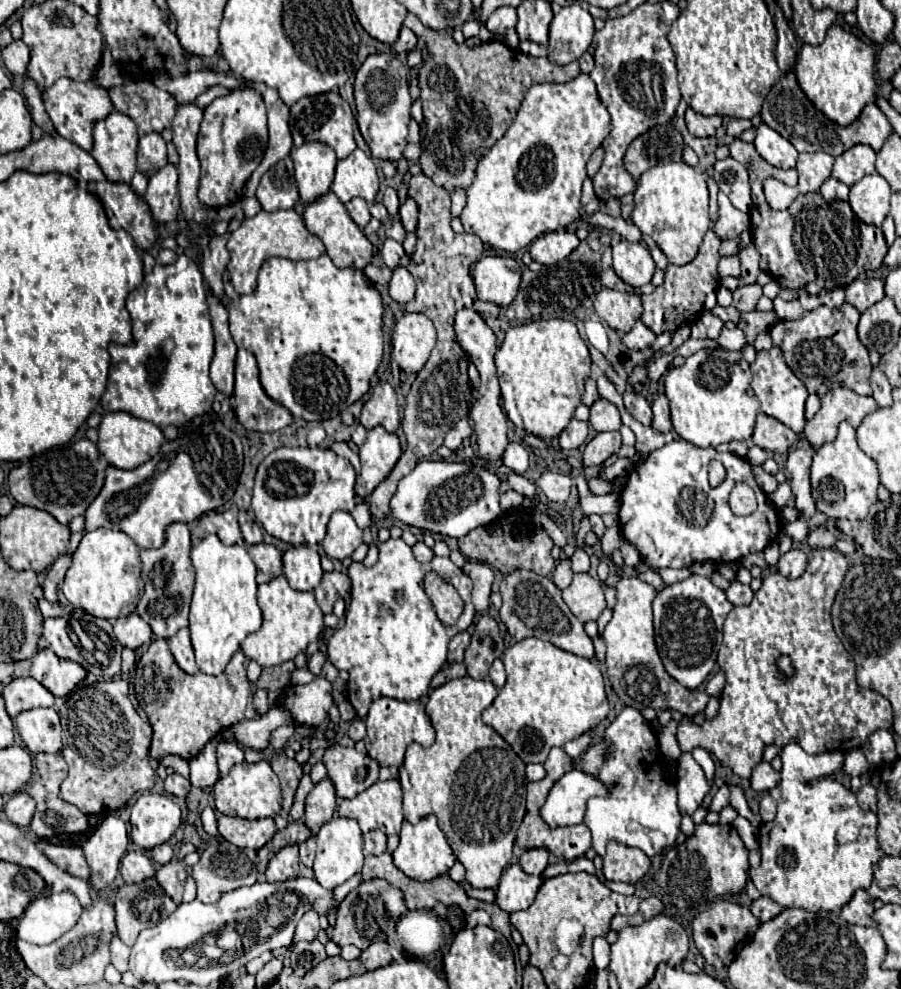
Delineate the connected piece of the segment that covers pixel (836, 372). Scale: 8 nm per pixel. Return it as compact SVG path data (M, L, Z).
M847 302L835 310L829 310L827 306L819 306L807 312L799 320L775 322L769 328L769 336L773 338L773 346L781 348L787 366L807 386L811 394L823 396L833 386L841 384L845 388L855 390L861 396L869 396L871 362L867 348L861 344L857 336L857 322L859 322L859 312Z

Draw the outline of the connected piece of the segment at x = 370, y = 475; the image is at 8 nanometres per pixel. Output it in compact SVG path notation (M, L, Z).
M375 426L365 444L359 448L361 474L355 484L357 498L367 498L393 470L401 456L401 444L397 434L389 434L383 426Z

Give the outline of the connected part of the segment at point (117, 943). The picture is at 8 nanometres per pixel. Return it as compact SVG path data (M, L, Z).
M113 936L113 940L109 942L109 952L111 952L111 964L113 964L119 972L125 972L125 970L127 970L129 948L127 948L117 936Z

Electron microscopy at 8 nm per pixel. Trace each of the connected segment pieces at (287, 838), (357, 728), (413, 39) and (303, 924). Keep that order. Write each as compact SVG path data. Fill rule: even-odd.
M299 820L299 822L291 822L283 832L279 832L267 846L265 846L265 850L261 850L259 854L261 854L261 858L263 858L263 862L265 860L269 860L275 852L277 852L277 848L283 848L283 846L287 846L287 844L299 844L299 842L305 842L307 838L311 836L311 832L309 832L309 828Z
M353 720L351 722L351 726L349 726L349 730L347 730L347 736L351 738L351 740L363 740L365 738L365 722L363 720Z
M401 28L401 34L399 34L397 42L393 44L395 52L397 52L397 54L401 54L401 52L411 52L415 46L417 46L417 36L415 36L409 28Z
M309 910L309 912L303 914L303 918L297 924L295 942L299 942L299 940L307 940L307 942L315 940L319 930L321 930L321 926L319 926L319 914L315 910Z

